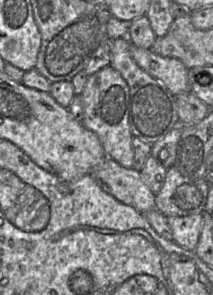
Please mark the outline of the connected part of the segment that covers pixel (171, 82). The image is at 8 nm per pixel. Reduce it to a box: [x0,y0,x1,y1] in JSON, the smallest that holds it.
[131,44,189,95]

